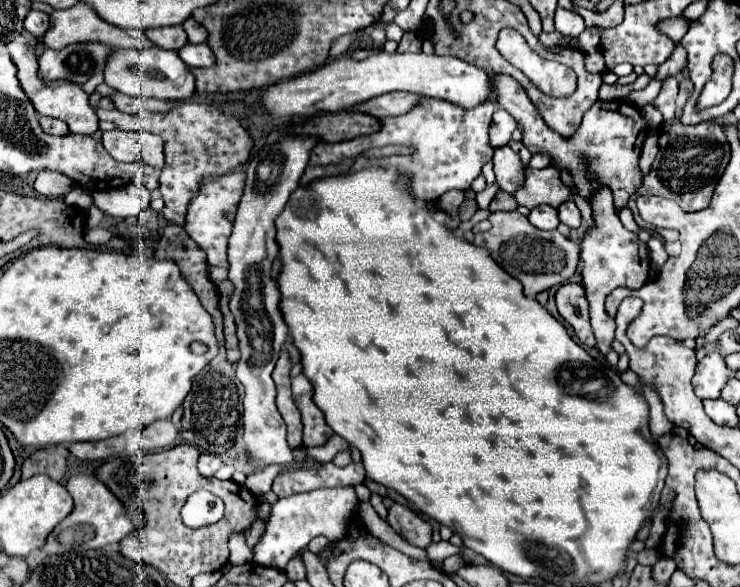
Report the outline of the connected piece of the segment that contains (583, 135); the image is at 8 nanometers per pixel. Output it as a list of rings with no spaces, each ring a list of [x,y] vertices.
[[[493,75],[493,77],[497,89],[497,103],[515,117],[517,127],[523,133],[523,145],[531,153],[549,155],[559,169],[569,171],[577,193],[587,201],[597,193],[599,187],[609,187],[613,191],[615,213],[619,213],[627,205],[629,197],[643,185],[639,157],[649,125],[643,119],[641,111],[623,99],[619,101],[597,99],[593,107],[583,115],[579,129],[571,137],[561,137],[559,133],[547,127],[537,107],[531,103],[527,91],[513,77],[507,75]]]

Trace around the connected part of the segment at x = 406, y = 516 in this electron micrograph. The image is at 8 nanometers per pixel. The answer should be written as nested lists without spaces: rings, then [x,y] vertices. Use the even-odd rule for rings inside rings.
[[[393,503],[389,507],[387,523],[393,529],[397,529],[397,533],[405,541],[409,541],[411,545],[417,545],[417,547],[425,549],[431,543],[431,525],[401,503]]]

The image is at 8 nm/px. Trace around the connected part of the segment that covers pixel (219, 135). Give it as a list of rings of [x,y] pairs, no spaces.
[[[179,101],[167,113],[151,113],[141,111],[137,115],[123,115],[117,109],[105,111],[105,121],[117,125],[117,129],[133,129],[133,131],[149,131],[163,139],[165,145],[165,167],[159,175],[159,191],[165,201],[163,215],[167,221],[175,225],[185,225],[187,205],[193,197],[199,195],[201,183],[211,175],[225,175],[249,161],[251,137],[239,125],[239,121],[231,115],[221,113],[217,107],[197,101]]]

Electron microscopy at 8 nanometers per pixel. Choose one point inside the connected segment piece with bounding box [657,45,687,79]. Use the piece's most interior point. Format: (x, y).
(677, 63)

